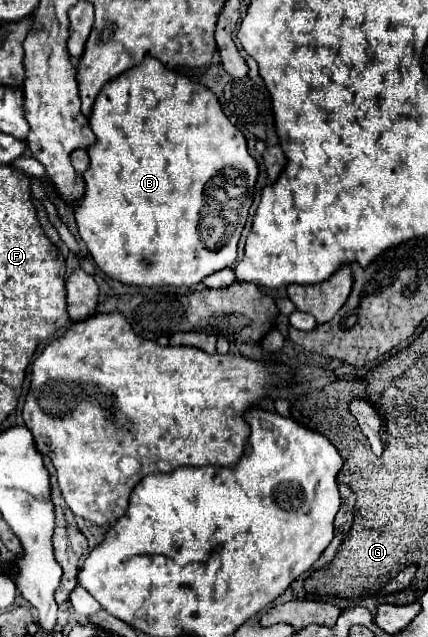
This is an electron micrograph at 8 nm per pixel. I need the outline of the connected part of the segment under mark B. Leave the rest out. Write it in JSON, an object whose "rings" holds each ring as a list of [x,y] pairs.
{"rings":[[[144,59],[140,65],[124,71],[124,75],[116,77],[96,97],[90,127],[96,135],[96,143],[88,149],[90,153],[90,167],[84,171],[86,195],[76,207],[76,223],[78,233],[84,239],[94,263],[112,279],[126,283],[126,285],[140,285],[140,287],[156,287],[156,285],[196,285],[202,283],[204,277],[230,267],[236,261],[236,249],[242,235],[242,229],[248,219],[248,209],[254,197],[254,185],[258,181],[258,165],[248,153],[248,143],[244,133],[224,115],[218,97],[204,85],[192,81],[188,75],[182,75],[174,69],[164,67],[158,59]]]}

